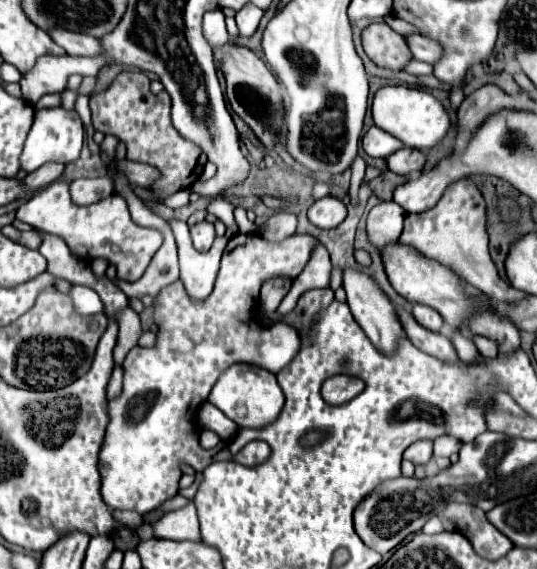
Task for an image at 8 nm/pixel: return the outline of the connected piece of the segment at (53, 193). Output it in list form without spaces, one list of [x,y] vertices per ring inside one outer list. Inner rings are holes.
[[[54,183],[34,193],[30,201],[20,205],[18,219],[28,221],[28,225],[32,225],[34,229],[62,237],[70,247],[70,253],[74,253],[74,257],[78,257],[80,261],[106,259],[108,265],[116,267],[118,279],[126,281],[140,279],[150,265],[154,253],[162,245],[160,231],[140,227],[130,219],[128,205],[120,195],[110,195],[94,205],[78,207],[72,203],[66,183]]]

